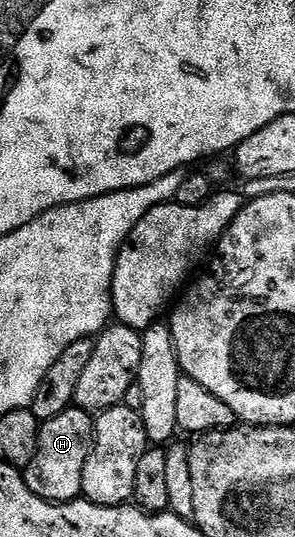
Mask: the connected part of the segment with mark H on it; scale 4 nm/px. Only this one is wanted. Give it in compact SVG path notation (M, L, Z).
M71 408L60 412L60 416L52 416L52 420L41 423L38 427L38 443L36 456L32 464L24 468L24 477L28 488L45 502L72 502L82 498L84 484L84 468L90 455L90 444L94 441L94 418L85 410Z

